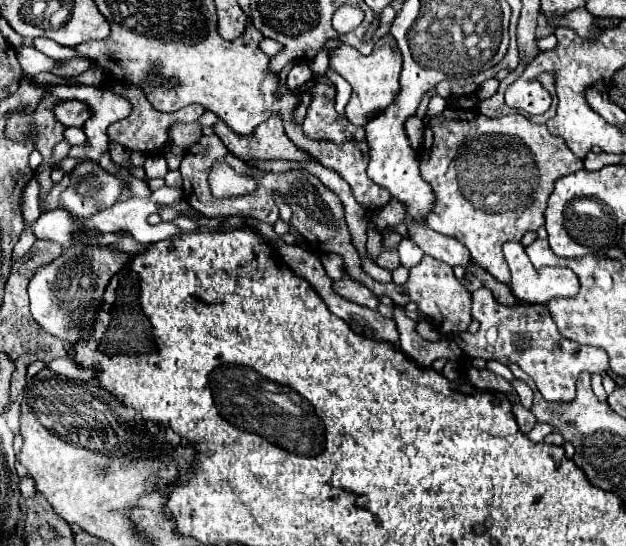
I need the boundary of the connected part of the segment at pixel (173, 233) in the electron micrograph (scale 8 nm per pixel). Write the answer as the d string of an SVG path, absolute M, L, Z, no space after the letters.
M163 186L158 190L155 190L146 196L146 198L130 198L126 202L116 202L116 206L108 208L108 210L102 210L100 214L96 214L96 218L92 218L92 222L86 222L86 228L100 228L100 232L120 232L120 230L128 230L138 242L142 244L154 244L154 242L160 242L160 240L166 240L166 238L176 238L180 236L180 228L176 224L156 224L156 226L150 226L146 222L146 218L156 210L156 204L172 205L172 202L183 198L183 190L180 188L172 188Z

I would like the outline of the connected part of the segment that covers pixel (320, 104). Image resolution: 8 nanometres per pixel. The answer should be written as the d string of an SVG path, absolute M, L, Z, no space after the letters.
M316 84L310 90L310 96L312 96L312 102L302 122L304 134L316 140L332 140L336 144L352 140L356 126L352 126L346 120L346 116L334 110L336 88L328 84Z

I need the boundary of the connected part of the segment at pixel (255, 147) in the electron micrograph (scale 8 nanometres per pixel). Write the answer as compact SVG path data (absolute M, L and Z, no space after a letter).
M270 118L268 122L260 124L252 136L244 138L234 134L222 120L214 126L216 136L224 142L224 146L242 160L310 160L308 154L300 152L284 134L280 126L280 118Z

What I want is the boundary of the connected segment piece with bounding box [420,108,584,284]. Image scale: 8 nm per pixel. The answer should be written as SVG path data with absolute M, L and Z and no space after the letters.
M446 108L432 116L424 128L424 142L420 148L420 172L436 190L436 210L428 214L428 226L444 236L460 240L472 252L472 260L490 272L498 282L510 282L502 244L508 240L522 240L526 232L536 232L544 224L544 206L554 190L554 182L566 174L584 168L564 140L552 136L544 124L532 124L522 114L508 114L502 118L488 118L478 110Z

